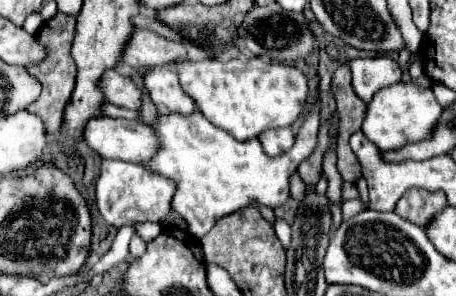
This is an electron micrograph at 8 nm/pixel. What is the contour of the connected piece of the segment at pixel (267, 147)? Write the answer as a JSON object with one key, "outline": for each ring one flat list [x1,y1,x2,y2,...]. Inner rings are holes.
{"outline":[[274,128,274,130,264,130,258,136,258,140,268,156,278,156,278,154,292,148,294,134,290,128]]}

